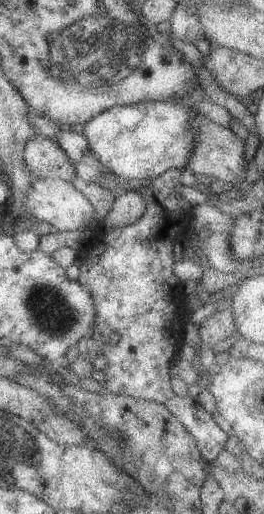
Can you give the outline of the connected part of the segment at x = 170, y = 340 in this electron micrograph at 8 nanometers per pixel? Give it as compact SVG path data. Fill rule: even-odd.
M170 169L161 175L151 179L151 183L145 189L139 190L139 195L145 199L145 213L132 223L121 229L111 229L103 233L103 237L95 237L87 243L87 247L79 253L77 281L91 293L93 305L95 305L95 319L93 319L93 331L89 338L89 344L98 353L103 355L106 361L102 370L104 381L99 383L108 394L117 394L133 397L133 399L145 399L161 403L177 421L191 434L196 447L203 460L215 461L216 457L225 450L227 434L225 434L209 415L197 398L197 396L175 395L169 379L169 367L171 361L177 358L177 351L183 344L182 332L187 321L187 309L183 305L183 297L177 297L180 281L171 272L173 265L173 245L181 243L183 239L190 239L193 233L192 209L186 199L177 195L175 191L181 187L182 169ZM113 333L119 334L117 343L110 343Z

